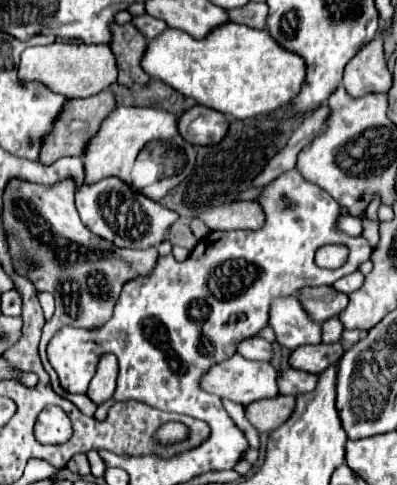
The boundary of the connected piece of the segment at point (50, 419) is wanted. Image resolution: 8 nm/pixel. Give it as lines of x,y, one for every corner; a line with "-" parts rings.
45,407
39,413
37,425
35,425
35,435
41,443
63,443
67,437
71,437
71,425
69,417
63,413
59,407

